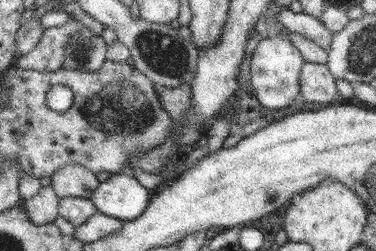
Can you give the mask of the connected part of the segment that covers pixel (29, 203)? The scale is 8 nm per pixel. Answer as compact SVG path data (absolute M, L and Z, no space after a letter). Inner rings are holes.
M48 185L40 187L34 196L21 199L20 204L23 206L26 216L32 224L43 225L52 223L54 218L59 215L57 209L59 199L54 189Z

